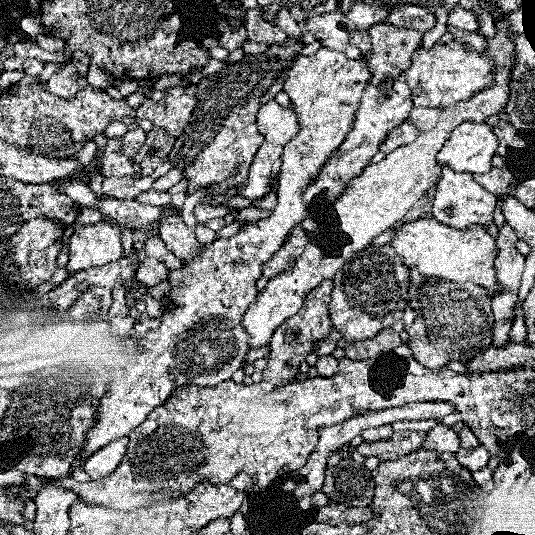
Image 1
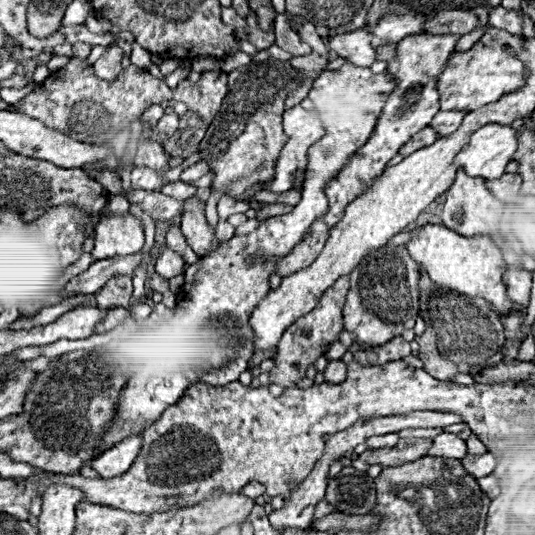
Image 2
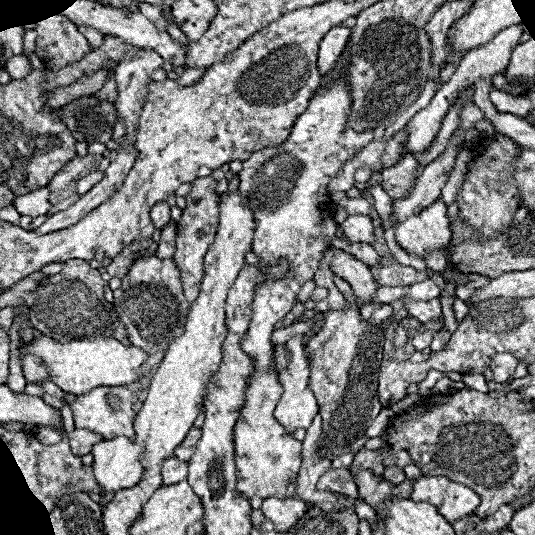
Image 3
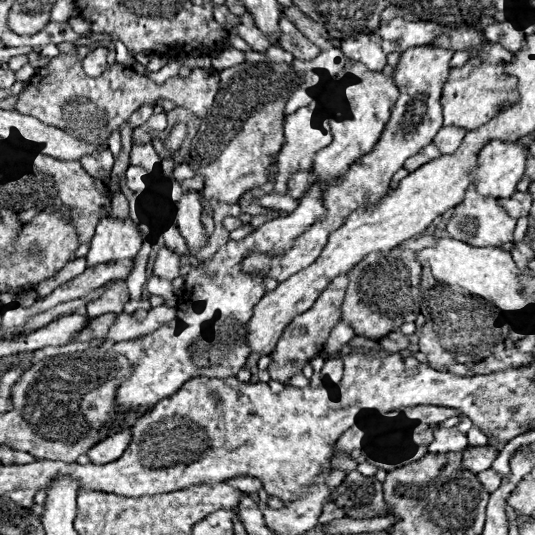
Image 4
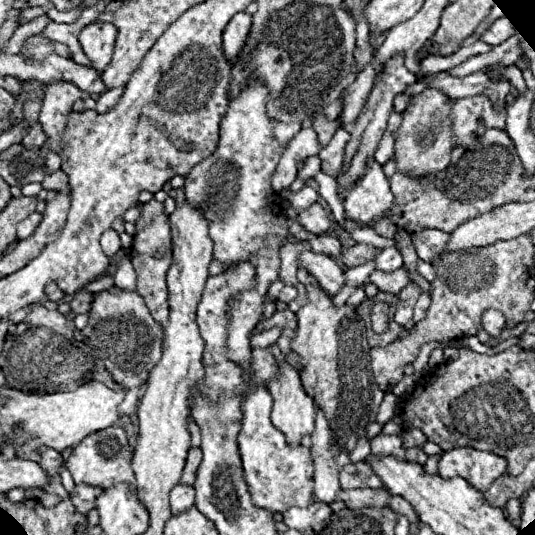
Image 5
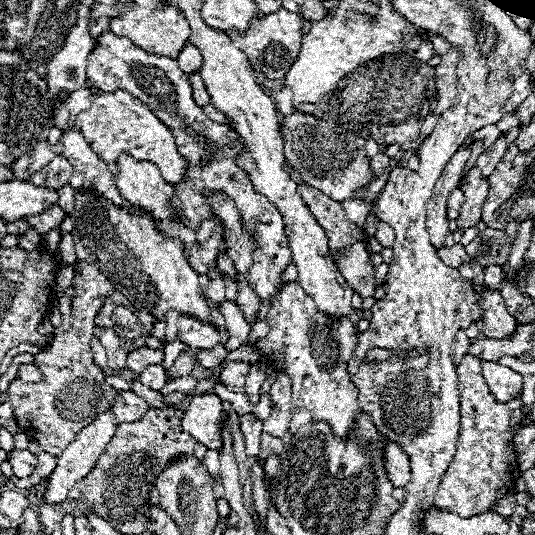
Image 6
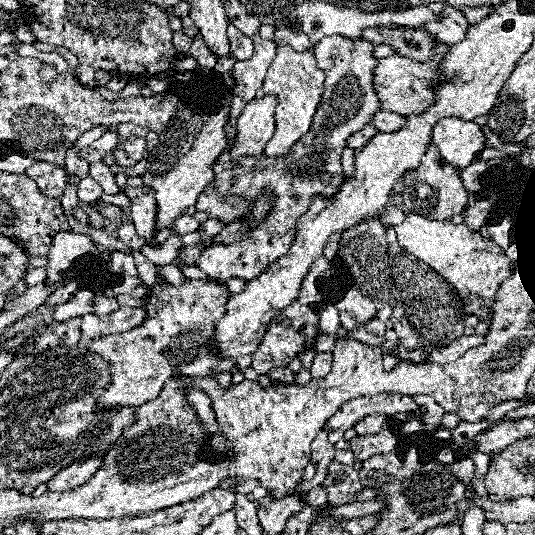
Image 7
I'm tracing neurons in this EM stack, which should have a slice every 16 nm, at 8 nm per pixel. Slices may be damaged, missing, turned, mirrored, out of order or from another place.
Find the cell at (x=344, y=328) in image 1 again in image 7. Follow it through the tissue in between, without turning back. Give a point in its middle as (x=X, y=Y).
(x=362, y=276)

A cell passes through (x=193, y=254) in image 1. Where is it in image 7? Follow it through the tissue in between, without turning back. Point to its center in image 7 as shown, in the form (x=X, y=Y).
(x=143, y=210)

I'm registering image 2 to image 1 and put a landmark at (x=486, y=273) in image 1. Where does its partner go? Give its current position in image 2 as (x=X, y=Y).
(x=494, y=288)

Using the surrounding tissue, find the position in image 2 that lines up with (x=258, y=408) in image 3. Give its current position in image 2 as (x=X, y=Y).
(x=337, y=146)

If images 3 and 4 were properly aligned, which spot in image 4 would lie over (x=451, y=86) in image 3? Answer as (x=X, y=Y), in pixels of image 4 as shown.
(x=14, y=346)

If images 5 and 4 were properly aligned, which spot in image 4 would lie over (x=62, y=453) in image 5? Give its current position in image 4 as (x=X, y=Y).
(x=508, y=249)

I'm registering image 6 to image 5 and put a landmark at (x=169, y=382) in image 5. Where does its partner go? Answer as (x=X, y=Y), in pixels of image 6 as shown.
(x=262, y=139)

